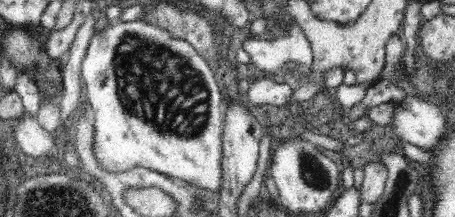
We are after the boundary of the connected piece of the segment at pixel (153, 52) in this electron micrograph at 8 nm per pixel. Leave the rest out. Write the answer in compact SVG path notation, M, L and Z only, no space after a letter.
M142 19L136 21L111 22L108 21L103 26L97 26L90 37L86 57L81 63L81 73L84 83L86 83L86 99L88 106L92 107L95 117L95 151L97 157L102 160L101 167L109 171L126 171L130 167L146 167L152 171L171 176L176 182L181 184L195 184L200 188L211 192L220 190L222 183L222 134L224 125L224 88L220 79L216 77L214 71L208 66L208 61L202 57L196 48L185 39L180 39L171 35L167 29L162 29L155 22L148 22Z

